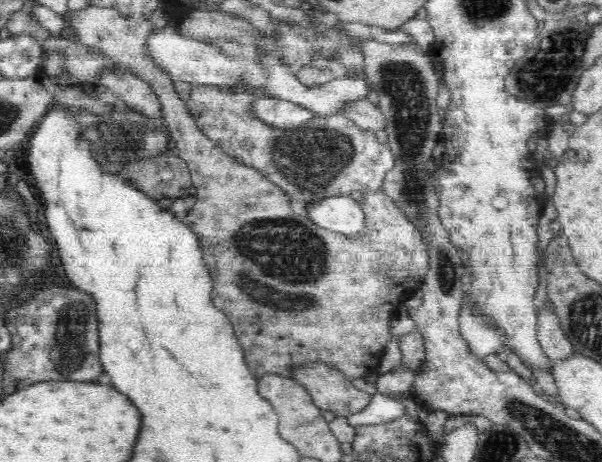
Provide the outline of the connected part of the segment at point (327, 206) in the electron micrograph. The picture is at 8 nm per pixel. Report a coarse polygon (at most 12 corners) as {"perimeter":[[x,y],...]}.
{"perimeter":[[349,196],[306,208],[320,228],[344,236],[364,230],[364,211]]}

